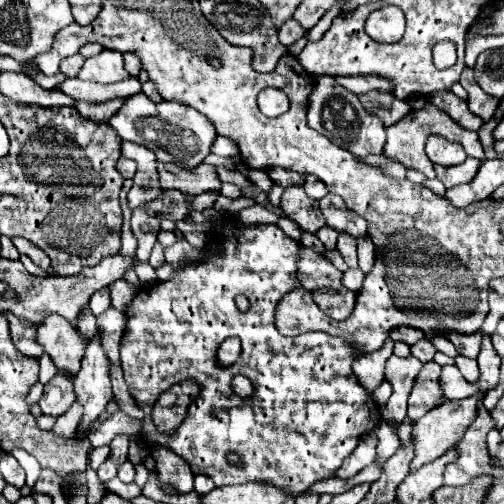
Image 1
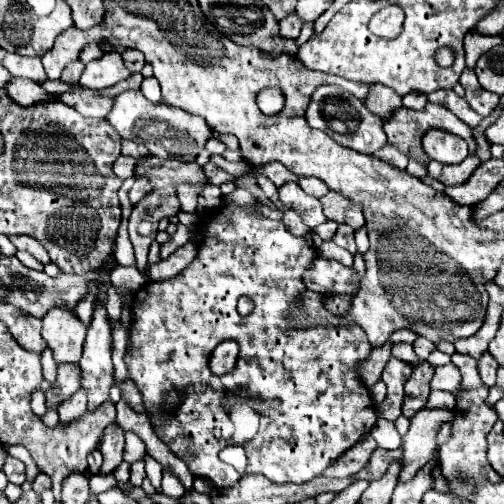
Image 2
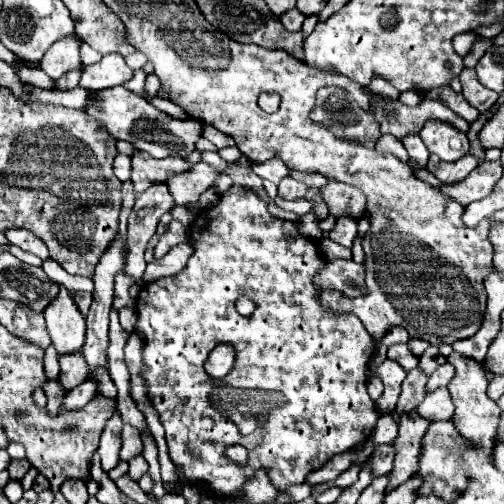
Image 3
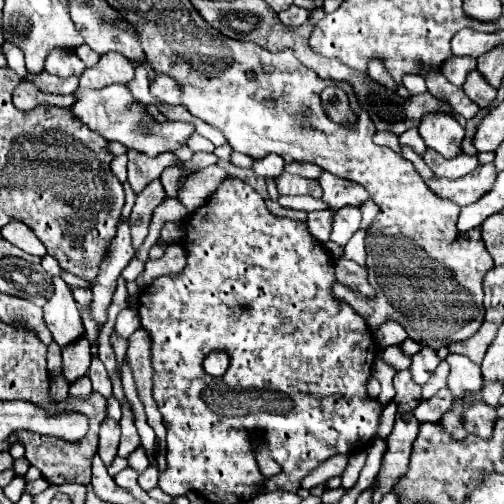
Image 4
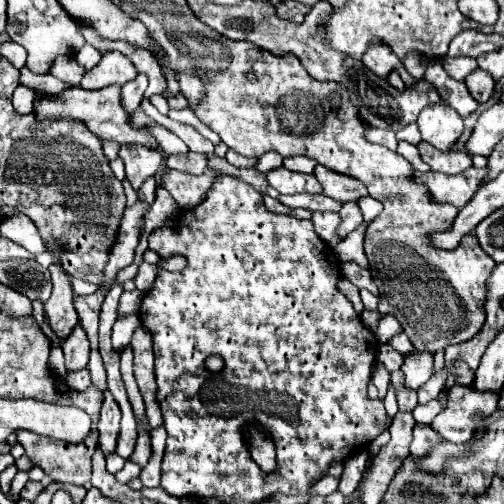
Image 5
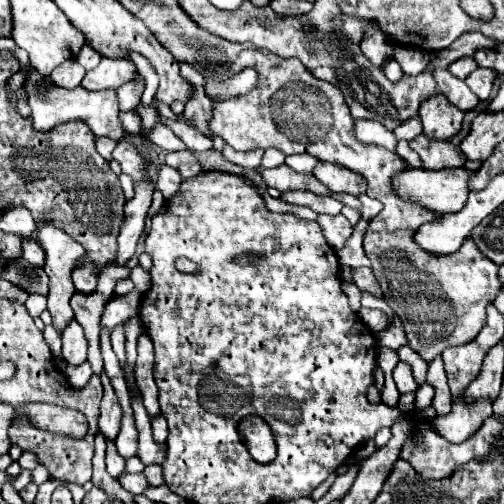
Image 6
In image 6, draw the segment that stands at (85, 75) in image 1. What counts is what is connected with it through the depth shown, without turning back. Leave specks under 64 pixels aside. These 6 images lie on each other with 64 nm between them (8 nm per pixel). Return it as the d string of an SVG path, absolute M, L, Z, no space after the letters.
M102 60L94 70L86 72L82 88L86 90L116 90L118 86L134 80L136 68L130 60Z

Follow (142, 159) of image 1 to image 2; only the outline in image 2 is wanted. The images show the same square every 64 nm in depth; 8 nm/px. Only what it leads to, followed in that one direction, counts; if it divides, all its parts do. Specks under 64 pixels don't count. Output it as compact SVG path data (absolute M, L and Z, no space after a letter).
M124 140L124 142L122 142L122 154L126 154L126 156L134 156L134 158L140 158L140 156L148 156L150 152L144 148L144 144L136 144L136 142Z

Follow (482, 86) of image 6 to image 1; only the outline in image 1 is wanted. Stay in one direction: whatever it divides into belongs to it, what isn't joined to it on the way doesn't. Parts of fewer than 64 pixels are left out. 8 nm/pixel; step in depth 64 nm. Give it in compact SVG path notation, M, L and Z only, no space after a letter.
M466 68L460 76L460 84L464 86L464 90L468 92L468 106L470 110L480 116L484 122L490 120L496 112L496 106L498 106L498 98L494 96L488 96L486 92L482 92L482 88L476 84L474 80L474 70L472 68Z

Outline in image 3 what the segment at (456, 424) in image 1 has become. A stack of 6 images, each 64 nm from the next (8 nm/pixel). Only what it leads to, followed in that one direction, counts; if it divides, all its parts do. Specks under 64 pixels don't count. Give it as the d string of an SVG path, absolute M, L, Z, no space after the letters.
M416 412L400 414L398 436L392 442L392 448L396 450L396 458L394 458L394 468L388 474L388 488L386 488L386 492L396 488L398 484L406 482L418 470L420 440L422 440L422 434L426 432L428 424L430 422L420 418Z

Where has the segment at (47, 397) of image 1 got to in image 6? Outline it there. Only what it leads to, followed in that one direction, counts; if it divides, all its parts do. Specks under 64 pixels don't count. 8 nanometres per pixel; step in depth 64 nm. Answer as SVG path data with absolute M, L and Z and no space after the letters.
M72 320L62 330L62 356L68 364L82 364L86 360L86 350L88 342L84 338L82 326L76 320Z

